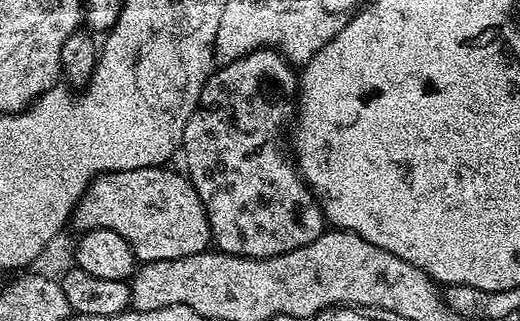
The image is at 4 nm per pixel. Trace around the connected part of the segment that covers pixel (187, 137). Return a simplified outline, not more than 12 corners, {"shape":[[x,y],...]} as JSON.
{"shape":[[275,48],[213,69],[184,129],[221,254],[323,234],[286,149],[298,74]]}

